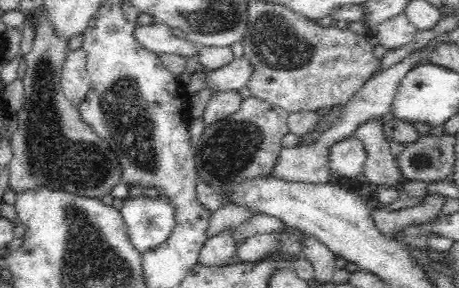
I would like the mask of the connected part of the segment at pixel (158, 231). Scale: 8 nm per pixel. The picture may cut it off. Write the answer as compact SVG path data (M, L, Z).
M141 195L126 199L119 212L125 223L127 240L141 253L166 240L175 225L173 214L176 211L168 201Z

